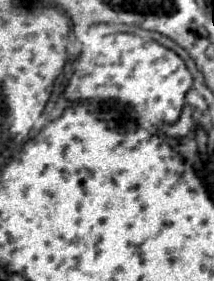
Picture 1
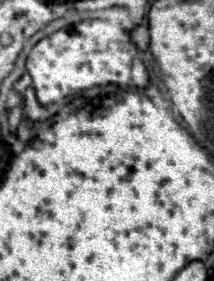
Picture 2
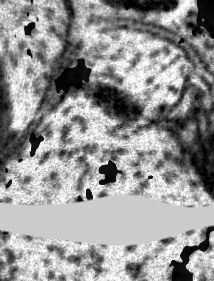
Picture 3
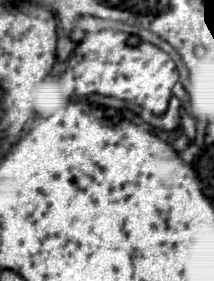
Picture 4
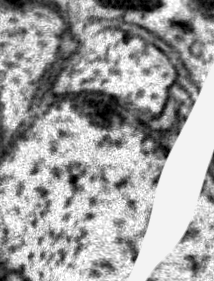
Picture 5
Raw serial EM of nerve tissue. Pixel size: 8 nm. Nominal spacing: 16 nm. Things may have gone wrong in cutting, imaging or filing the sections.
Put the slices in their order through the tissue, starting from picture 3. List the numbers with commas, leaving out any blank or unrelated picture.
3, 1, 5, 2, 4

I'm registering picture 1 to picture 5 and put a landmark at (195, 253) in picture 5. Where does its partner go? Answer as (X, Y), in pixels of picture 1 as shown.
(171, 244)

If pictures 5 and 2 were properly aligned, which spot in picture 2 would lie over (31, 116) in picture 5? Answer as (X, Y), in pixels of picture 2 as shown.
(170, 109)

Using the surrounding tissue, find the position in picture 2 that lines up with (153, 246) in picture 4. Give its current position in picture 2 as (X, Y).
(52, 235)

